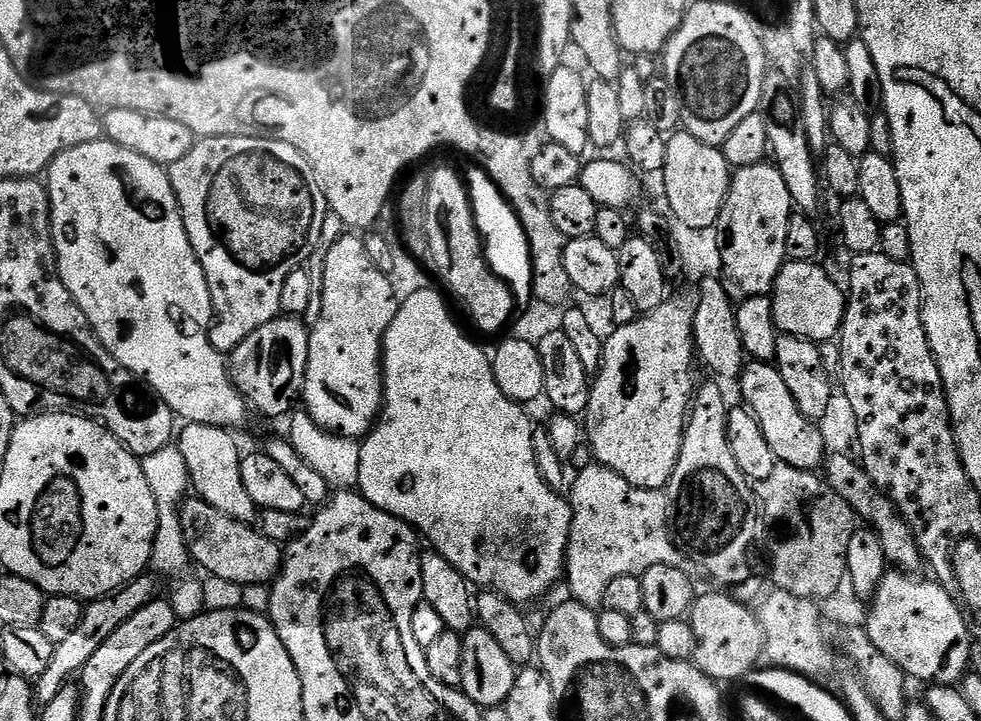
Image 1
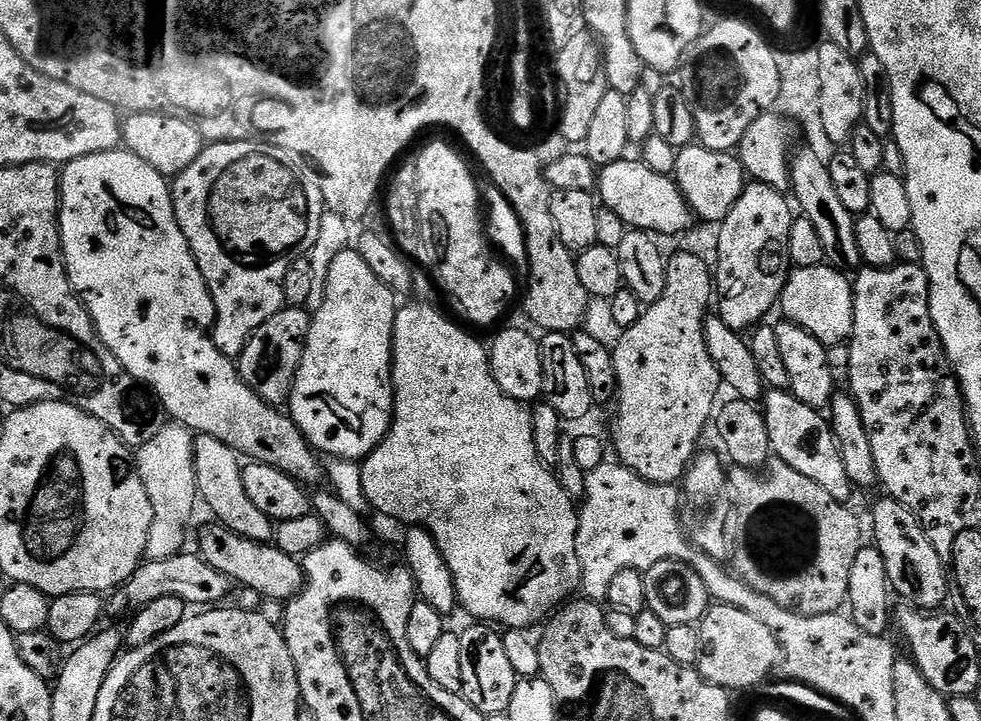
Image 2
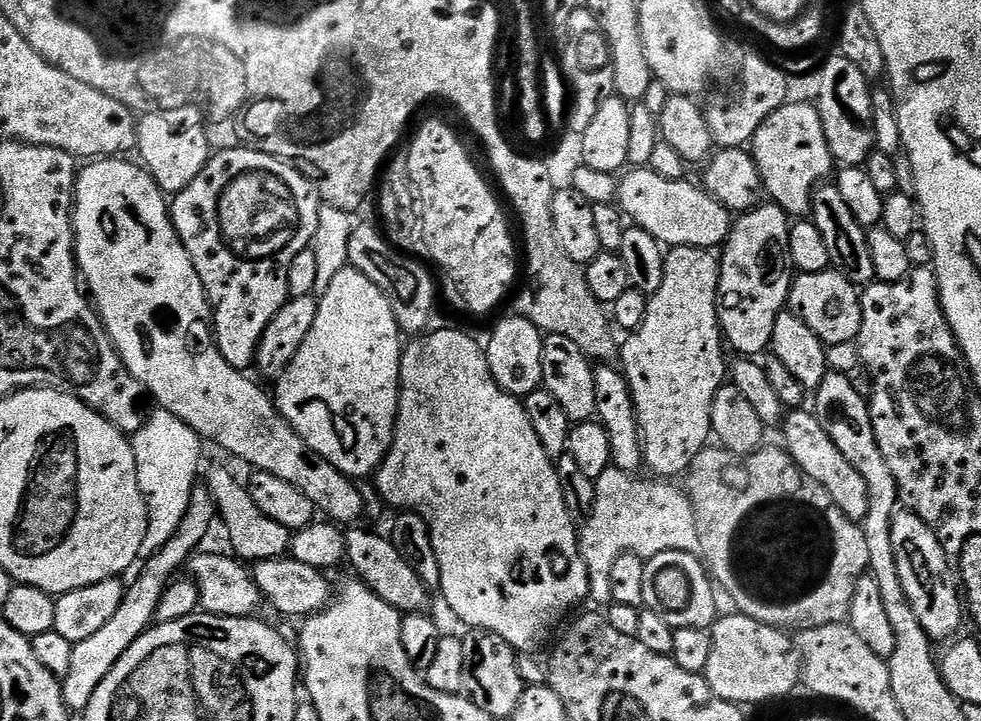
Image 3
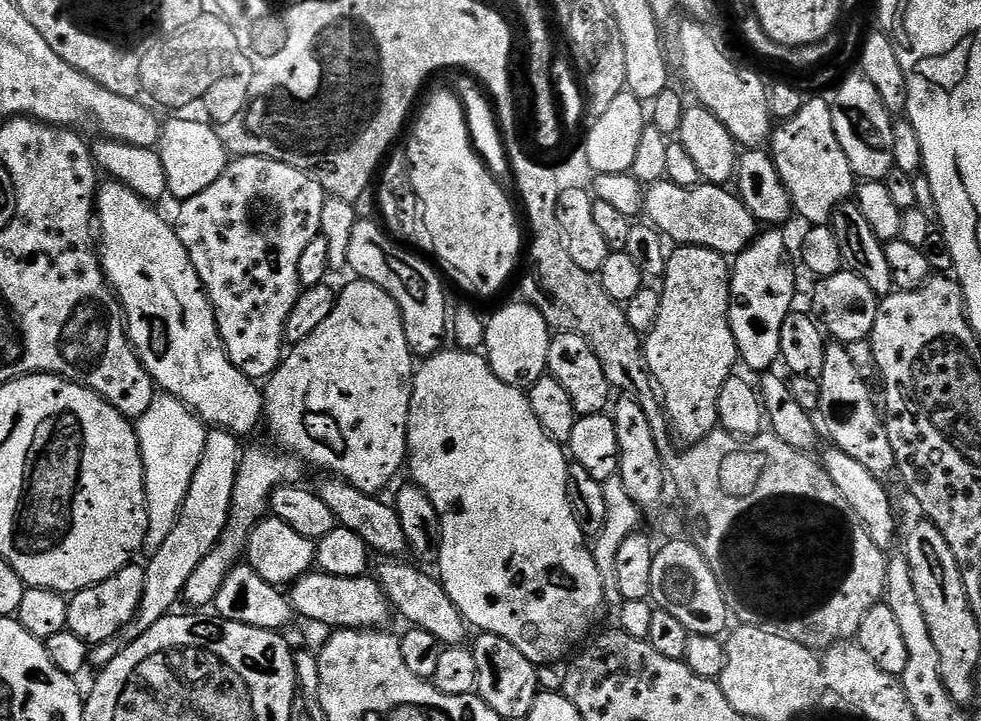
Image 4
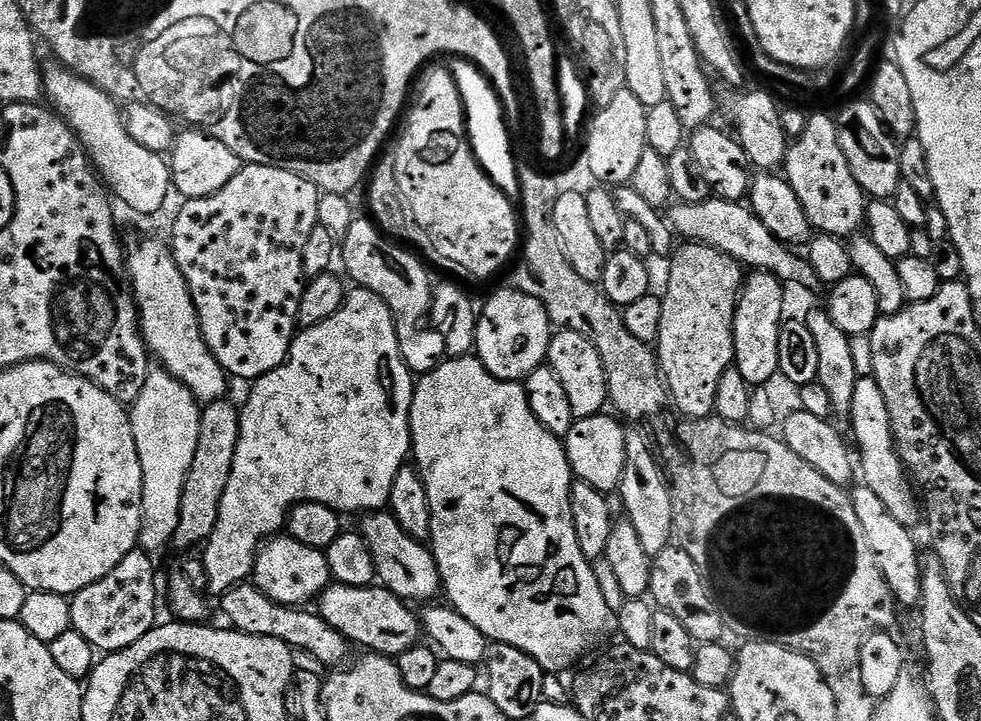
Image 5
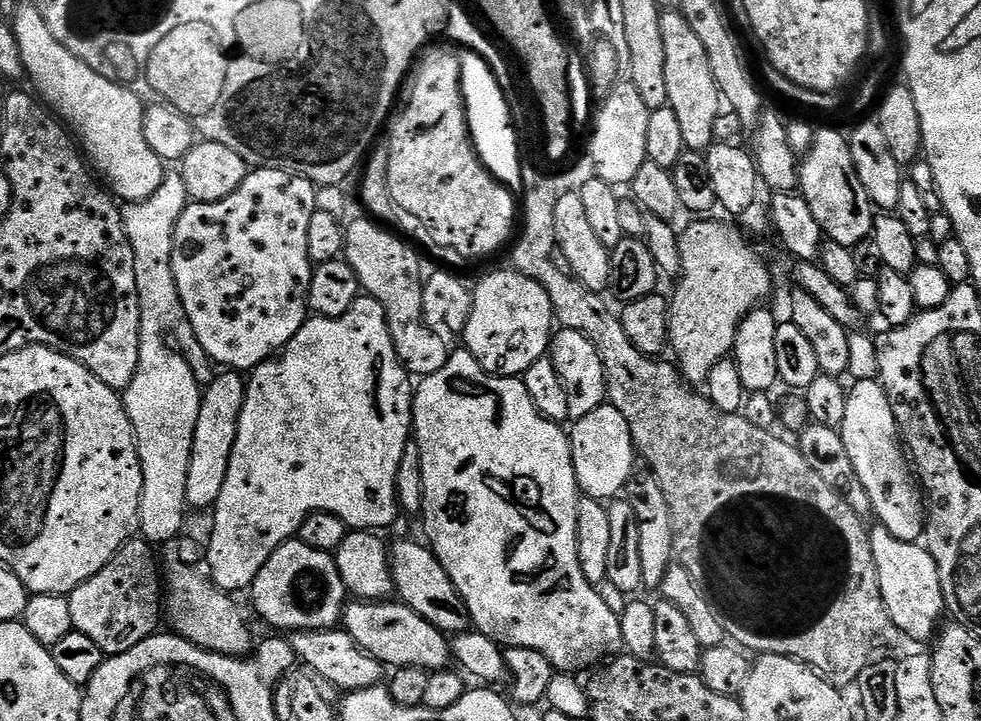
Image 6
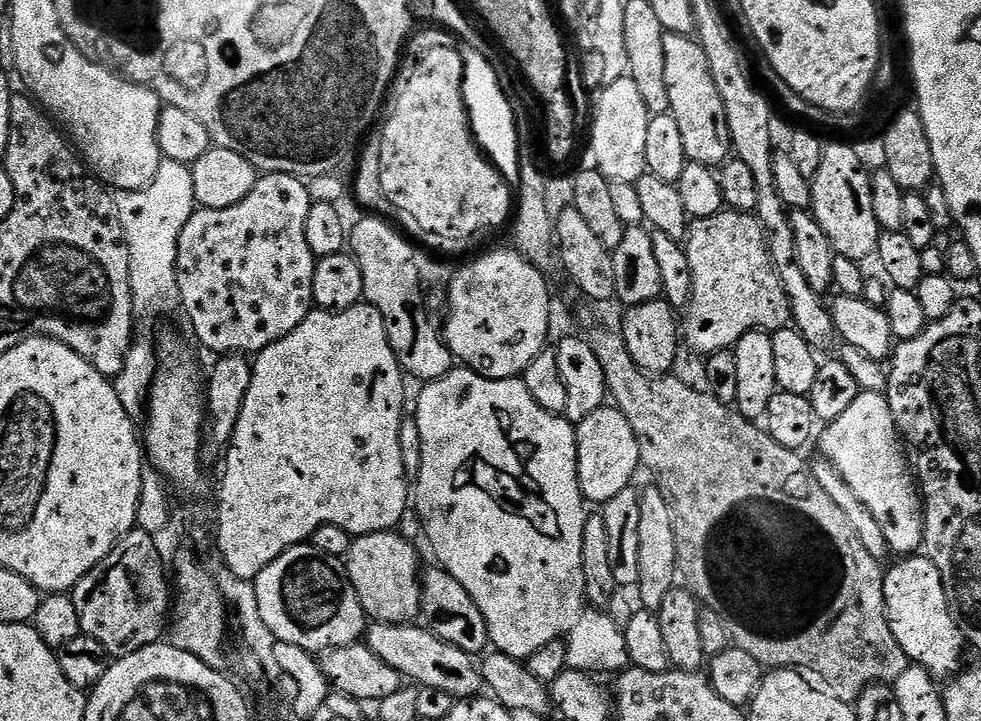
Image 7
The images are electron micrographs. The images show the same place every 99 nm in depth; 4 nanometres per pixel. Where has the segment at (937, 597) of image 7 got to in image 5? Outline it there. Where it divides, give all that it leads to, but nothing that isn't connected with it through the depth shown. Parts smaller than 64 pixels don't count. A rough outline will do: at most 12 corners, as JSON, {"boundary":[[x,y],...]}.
{"boundary":[[866,486],[854,514],[897,605],[920,603],[921,549]]}

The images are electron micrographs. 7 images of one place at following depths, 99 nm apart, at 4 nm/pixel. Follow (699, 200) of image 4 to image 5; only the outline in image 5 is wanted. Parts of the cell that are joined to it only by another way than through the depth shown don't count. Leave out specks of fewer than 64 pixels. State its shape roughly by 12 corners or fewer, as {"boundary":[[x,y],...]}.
{"boundary":[[734,200],[683,202],[677,237],[785,285],[821,287],[814,266]]}

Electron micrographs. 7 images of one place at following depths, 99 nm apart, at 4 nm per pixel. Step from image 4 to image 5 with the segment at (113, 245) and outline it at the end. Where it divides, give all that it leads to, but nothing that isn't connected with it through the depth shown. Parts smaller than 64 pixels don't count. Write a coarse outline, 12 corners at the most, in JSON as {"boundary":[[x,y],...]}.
{"boundary":[[169,245],[126,252],[140,332],[201,402],[230,377],[206,346]]}

